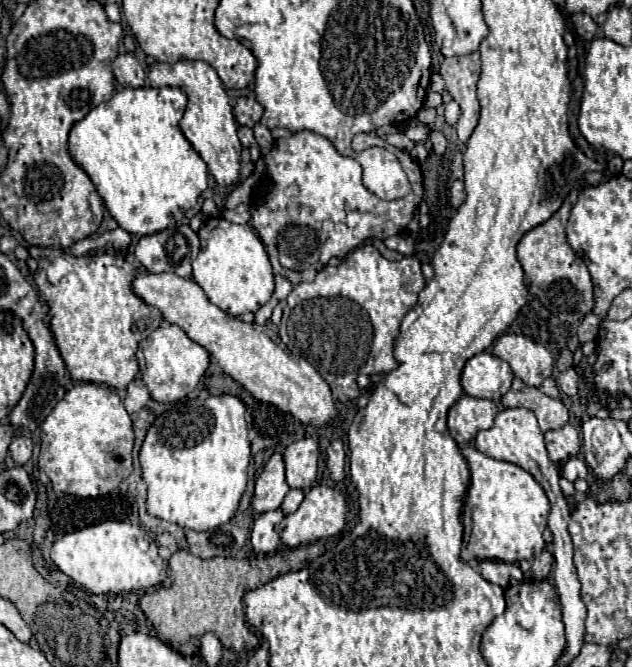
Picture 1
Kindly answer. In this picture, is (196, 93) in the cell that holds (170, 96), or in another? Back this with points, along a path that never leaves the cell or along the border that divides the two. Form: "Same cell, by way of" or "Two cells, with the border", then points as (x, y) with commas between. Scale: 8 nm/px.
Two cells, with the border (147, 85), (158, 88), (178, 87), (181, 91), (185, 92), (188, 101), (184, 117), (179, 123), (181, 131), (185, 135)

